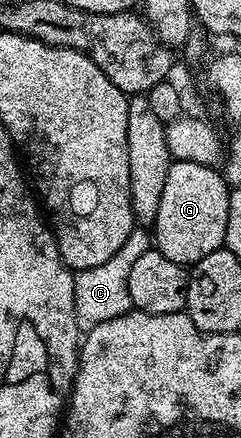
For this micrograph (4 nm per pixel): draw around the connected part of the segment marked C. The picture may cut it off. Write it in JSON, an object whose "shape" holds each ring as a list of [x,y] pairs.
{"shape":[[[133,227],[132,233],[122,242],[118,252],[112,258],[93,268],[81,268],[75,273],[74,282],[74,314],[81,330],[98,326],[102,322],[110,322],[110,318],[118,318],[131,311],[132,299],[128,289],[128,275],[134,262],[142,258],[142,254],[150,251],[150,236],[143,227]]]}

